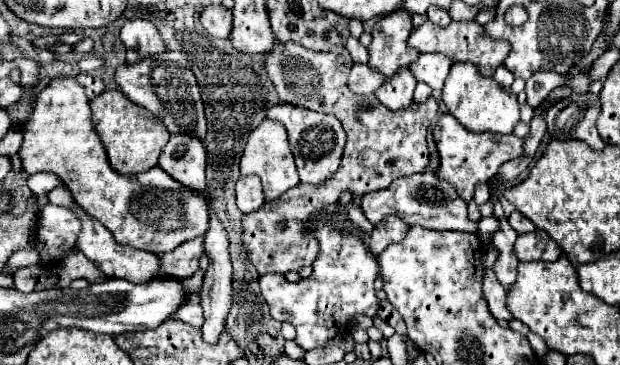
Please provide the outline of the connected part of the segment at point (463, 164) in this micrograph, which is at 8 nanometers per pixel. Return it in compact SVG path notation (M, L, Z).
M444 114L436 122L432 134L440 152L438 174L440 178L452 182L466 202L470 202L470 198L474 196L474 186L478 182L490 182L504 162L522 156L522 138L514 134L472 134L470 130L464 130L464 126L460 126L460 122L452 118L452 114Z

